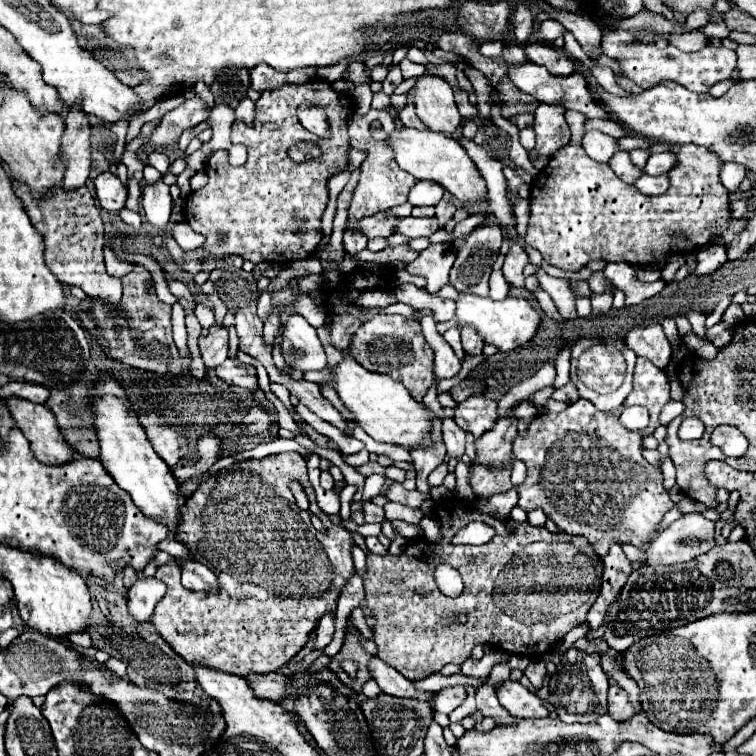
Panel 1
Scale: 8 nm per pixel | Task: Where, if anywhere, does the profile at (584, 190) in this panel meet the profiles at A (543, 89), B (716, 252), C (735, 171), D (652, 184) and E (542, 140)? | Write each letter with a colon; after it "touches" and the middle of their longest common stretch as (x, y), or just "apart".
A: touches (578, 111)
B: touches (703, 246)
C: touches (719, 179)
D: touches (654, 195)
E: touches (570, 134)

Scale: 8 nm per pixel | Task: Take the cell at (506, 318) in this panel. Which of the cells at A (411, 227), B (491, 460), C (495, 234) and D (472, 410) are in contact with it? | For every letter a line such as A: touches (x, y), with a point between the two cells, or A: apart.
A: apart
B: apart
C: touches (474, 294)
D: apart

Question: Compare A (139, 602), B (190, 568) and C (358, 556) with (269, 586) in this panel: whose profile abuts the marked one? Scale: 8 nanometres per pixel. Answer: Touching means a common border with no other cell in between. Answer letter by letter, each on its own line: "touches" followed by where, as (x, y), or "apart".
A: touches (161, 597)
B: touches (205, 566)
C: touches (352, 557)

